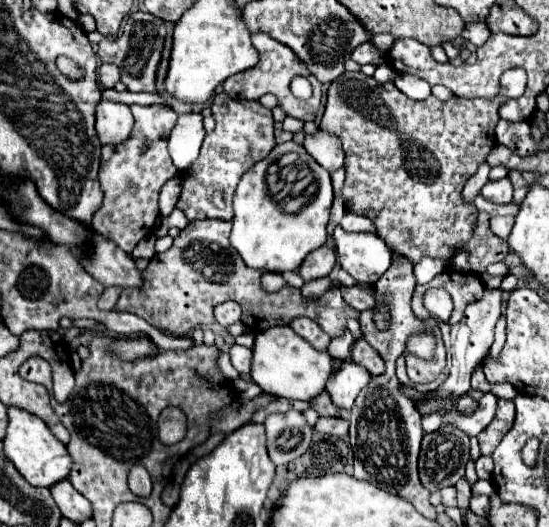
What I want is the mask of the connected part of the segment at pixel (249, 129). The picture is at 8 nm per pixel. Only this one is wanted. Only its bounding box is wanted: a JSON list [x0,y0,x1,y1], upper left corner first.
[178,93,276,219]

